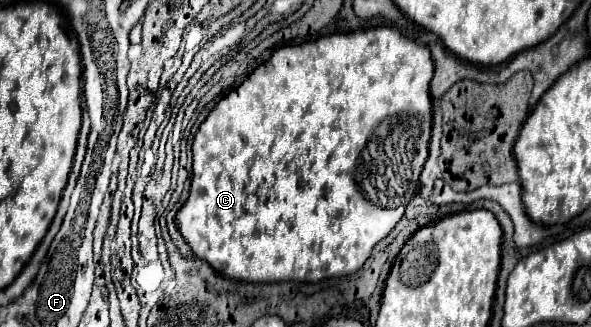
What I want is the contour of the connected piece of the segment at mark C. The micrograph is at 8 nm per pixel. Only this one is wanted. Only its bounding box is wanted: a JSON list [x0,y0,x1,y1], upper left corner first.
[174,26,434,282]

